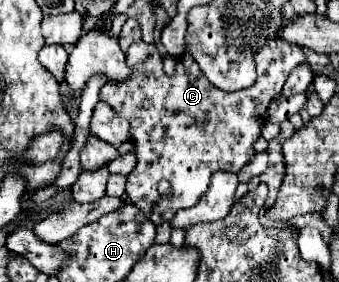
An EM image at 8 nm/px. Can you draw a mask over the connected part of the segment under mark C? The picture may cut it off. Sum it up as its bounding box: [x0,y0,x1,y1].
[99,39,305,225]

